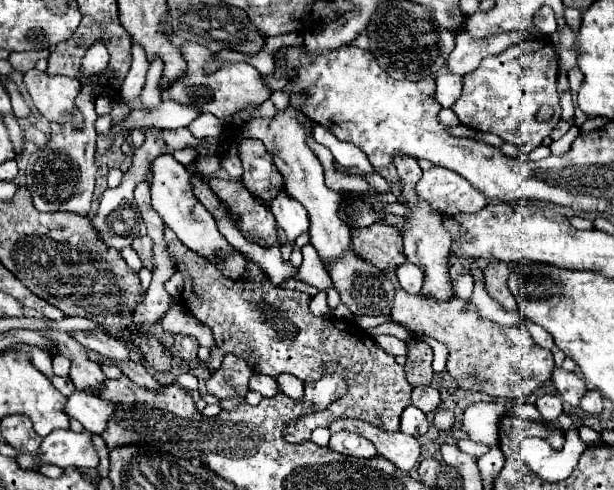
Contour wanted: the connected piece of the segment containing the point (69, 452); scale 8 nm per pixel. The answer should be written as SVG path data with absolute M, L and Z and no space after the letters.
M54 430L42 440L38 454L18 450L16 462L22 470L40 470L44 464L90 470L98 466L98 454L92 448L88 430L80 434L72 430Z

